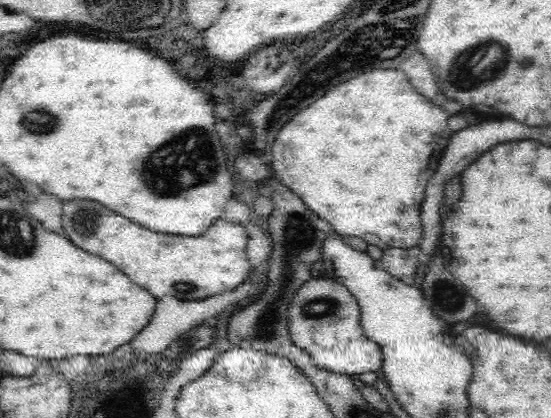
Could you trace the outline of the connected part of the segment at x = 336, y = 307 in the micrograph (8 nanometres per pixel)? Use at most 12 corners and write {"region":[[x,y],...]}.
{"region":[[312,278],[288,313],[293,344],[317,367],[380,371],[357,299]]}

